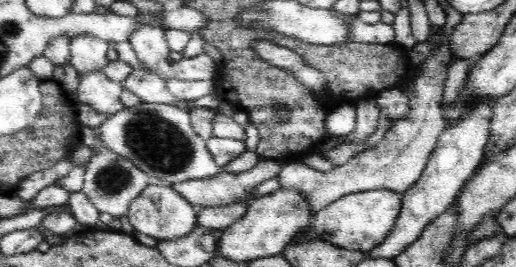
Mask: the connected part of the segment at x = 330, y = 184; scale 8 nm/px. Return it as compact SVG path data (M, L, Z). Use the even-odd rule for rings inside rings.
M440 44L435 52L417 66L414 88L409 93L409 112L405 118L392 122L393 126L383 139L373 148L360 152L347 163L336 166L327 172L312 169L303 161L283 164L278 175L280 189L292 189L303 193L311 204L313 213L320 212L336 199L352 193L390 189L406 192L424 171L429 157L436 147L437 139L445 129L442 117L442 94L446 83L446 70L453 63L449 46Z

